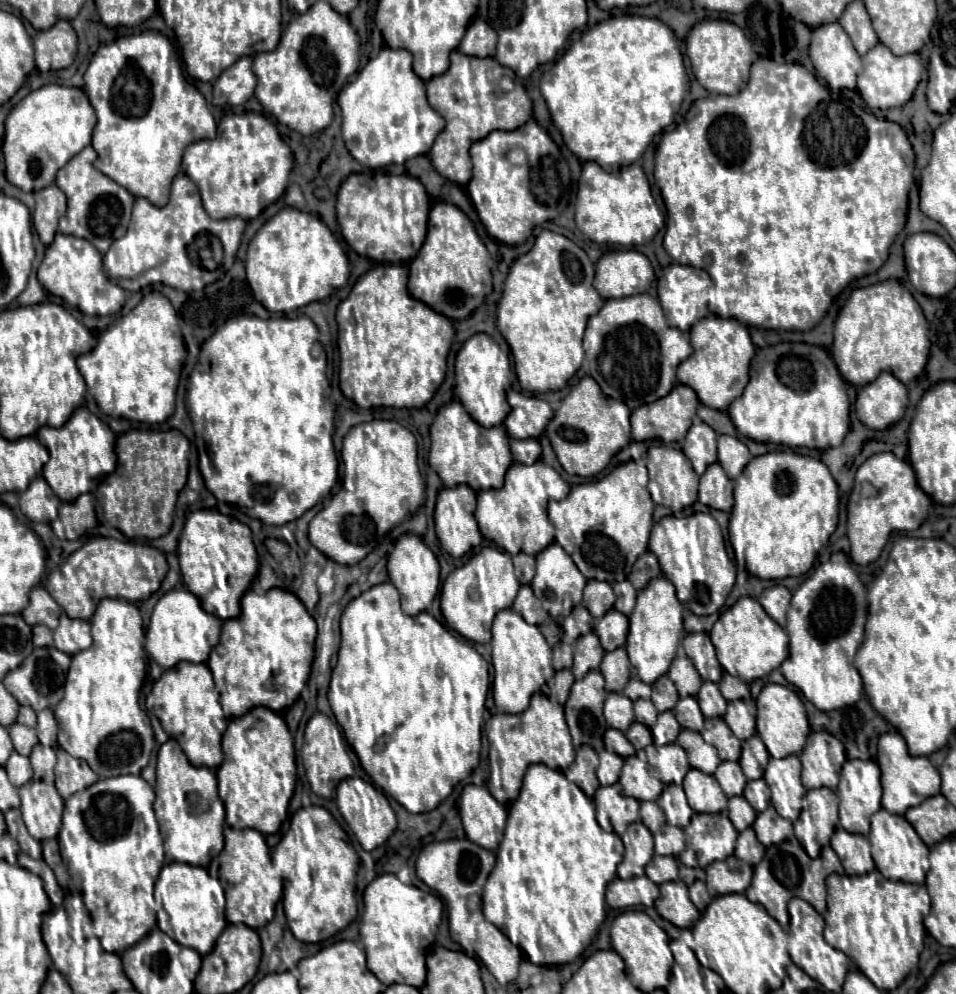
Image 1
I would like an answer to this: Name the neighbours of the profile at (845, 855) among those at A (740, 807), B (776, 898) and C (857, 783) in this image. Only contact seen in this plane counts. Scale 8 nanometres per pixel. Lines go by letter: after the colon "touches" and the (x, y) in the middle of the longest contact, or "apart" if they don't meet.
A: apart
B: touches (838, 857)
C: touches (852, 833)

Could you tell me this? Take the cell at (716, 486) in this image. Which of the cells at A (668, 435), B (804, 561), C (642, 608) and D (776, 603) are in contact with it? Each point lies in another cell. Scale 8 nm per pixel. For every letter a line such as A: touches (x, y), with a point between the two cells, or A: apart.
A: apart
B: touches (733, 497)
C: apart
D: apart

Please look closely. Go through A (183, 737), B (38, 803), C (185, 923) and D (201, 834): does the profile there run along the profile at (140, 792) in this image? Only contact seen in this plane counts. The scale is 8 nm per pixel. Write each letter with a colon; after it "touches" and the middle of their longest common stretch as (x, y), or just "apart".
A: apart
B: touches (61, 819)
C: touches (154, 884)
D: touches (155, 811)

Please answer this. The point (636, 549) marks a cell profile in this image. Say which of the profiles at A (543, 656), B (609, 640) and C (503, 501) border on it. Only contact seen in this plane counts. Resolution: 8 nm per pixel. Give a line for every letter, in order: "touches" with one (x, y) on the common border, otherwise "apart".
A: apart
B: apart
C: touches (547, 512)

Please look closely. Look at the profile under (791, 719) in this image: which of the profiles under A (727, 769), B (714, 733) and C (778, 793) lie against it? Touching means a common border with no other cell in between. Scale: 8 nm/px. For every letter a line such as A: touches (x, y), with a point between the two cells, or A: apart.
A: apart
B: apart
C: touches (785, 756)

